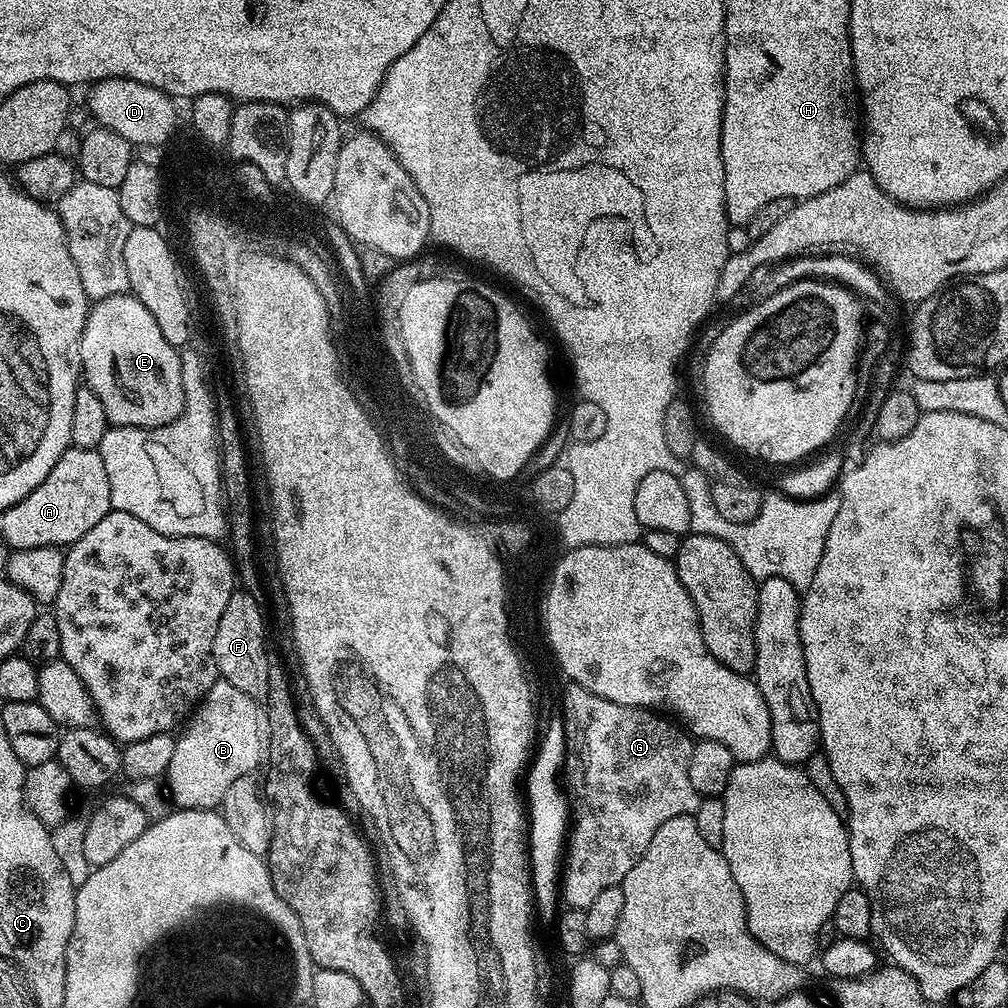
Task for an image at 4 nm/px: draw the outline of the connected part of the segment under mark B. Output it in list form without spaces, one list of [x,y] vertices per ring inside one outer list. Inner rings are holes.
[[[217,678],[214,686],[196,705],[190,719],[183,725],[182,731],[176,736],[174,754],[170,757],[170,766],[166,773],[166,792],[171,803],[177,809],[202,808],[205,810],[219,809],[220,803],[226,798],[226,790],[238,782],[238,778],[255,773],[256,763],[261,763],[266,752],[266,732],[262,727],[262,708],[250,694],[242,694],[230,682]]]

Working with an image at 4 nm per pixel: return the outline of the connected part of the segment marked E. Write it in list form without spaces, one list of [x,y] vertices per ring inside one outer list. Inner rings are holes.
[[[128,292],[104,297],[89,307],[80,339],[83,383],[102,401],[109,425],[118,428],[161,428],[174,422],[184,409],[184,369],[181,353],[162,338],[150,310]]]

